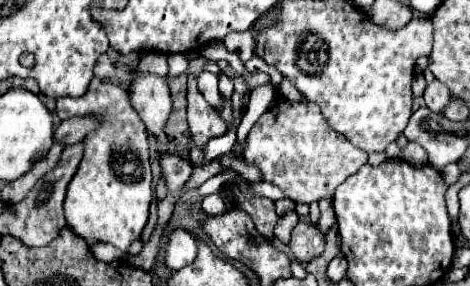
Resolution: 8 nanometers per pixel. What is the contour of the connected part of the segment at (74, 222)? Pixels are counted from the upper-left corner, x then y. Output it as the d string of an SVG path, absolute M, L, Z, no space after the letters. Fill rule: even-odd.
M92 78L88 92L80 98L58 98L56 112L60 120L70 116L86 116L86 114L106 114L106 122L84 138L84 158L68 184L64 214L68 226L88 244L100 240L108 242L124 256L128 256L128 246L142 234L142 228L148 220L148 208L152 202L152 170L150 170L150 154L148 154L148 134L144 122L138 120L138 114L132 108L130 92L104 82L100 78ZM122 152L140 152L142 158L114 158Z

